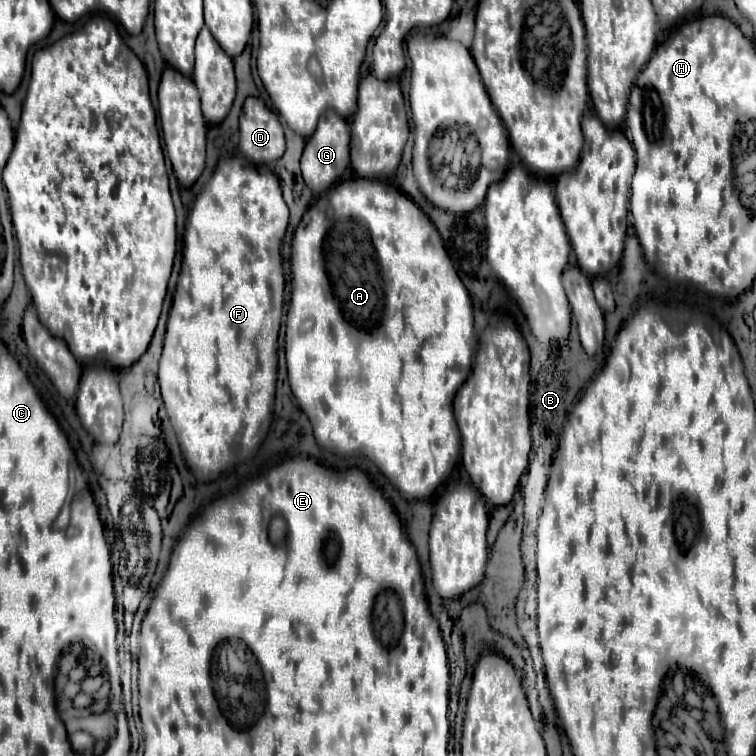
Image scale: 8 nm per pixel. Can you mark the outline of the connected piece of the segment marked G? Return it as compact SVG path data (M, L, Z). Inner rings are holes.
M326 110L322 114L322 118L318 120L316 132L308 138L302 160L300 160L300 170L302 170L302 178L306 182L306 186L314 192L314 194L322 194L326 192L330 186L338 184L344 170L348 168L350 156L348 156L348 142L350 142L350 128L348 122L344 118L340 118L338 114L334 114L334 110Z

